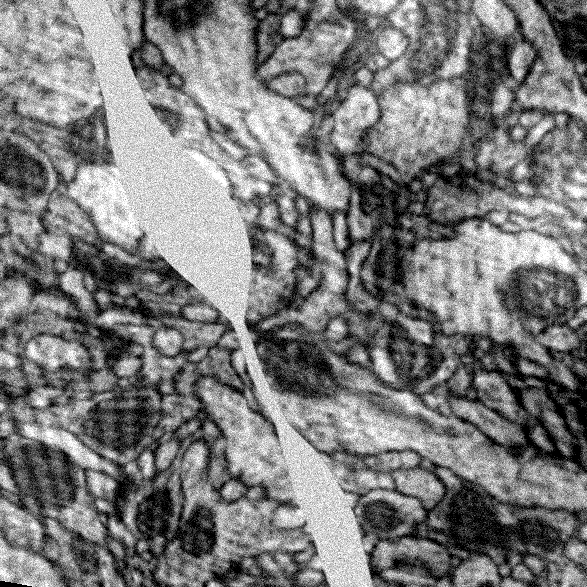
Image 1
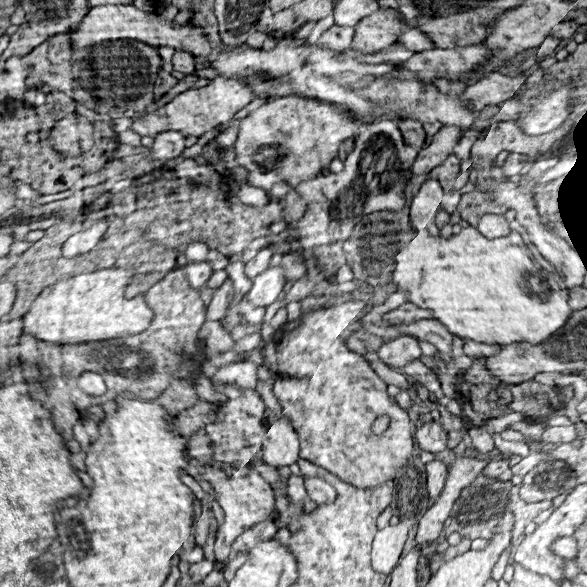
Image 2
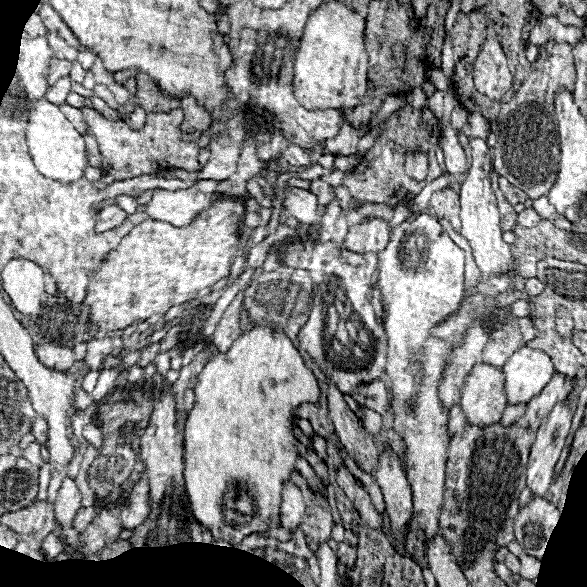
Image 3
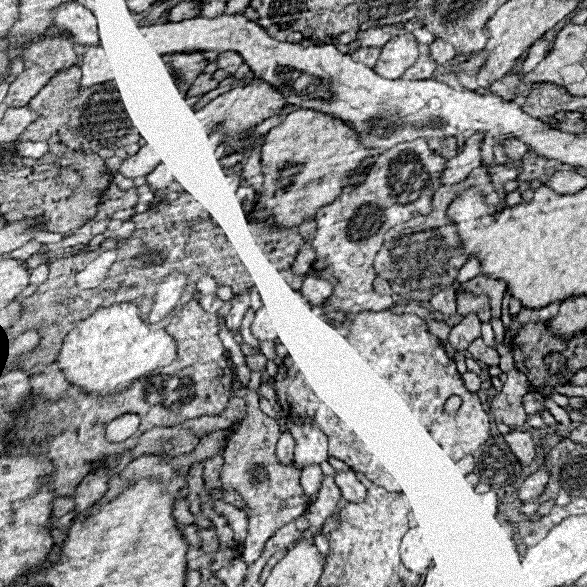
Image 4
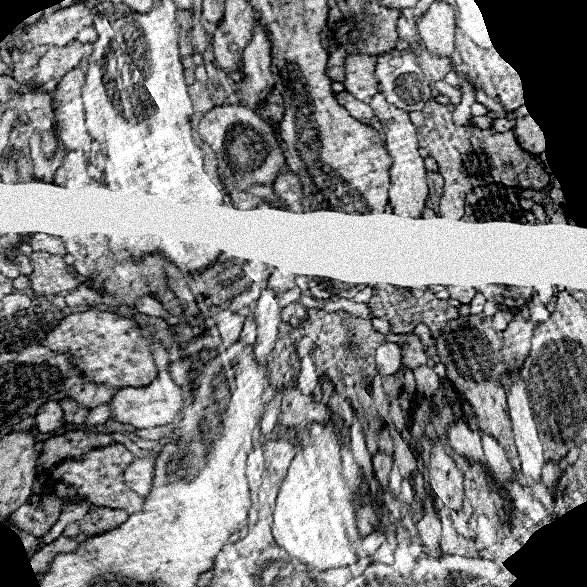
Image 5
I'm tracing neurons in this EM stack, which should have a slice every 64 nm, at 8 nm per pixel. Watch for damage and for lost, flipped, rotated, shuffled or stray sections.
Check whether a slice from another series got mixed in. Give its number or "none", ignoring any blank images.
none

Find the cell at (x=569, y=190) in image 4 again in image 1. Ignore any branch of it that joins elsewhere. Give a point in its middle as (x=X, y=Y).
(x=560, y=339)

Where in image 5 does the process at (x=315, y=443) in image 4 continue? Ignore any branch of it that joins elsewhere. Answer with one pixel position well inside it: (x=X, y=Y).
(x=160, y=402)

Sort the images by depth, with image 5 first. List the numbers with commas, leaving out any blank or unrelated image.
5, 1, 3, 2, 4

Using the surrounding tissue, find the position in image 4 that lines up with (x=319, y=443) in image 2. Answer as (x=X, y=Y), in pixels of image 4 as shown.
(x=347, y=444)

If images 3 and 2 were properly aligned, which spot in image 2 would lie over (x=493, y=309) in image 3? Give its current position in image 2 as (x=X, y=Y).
(x=297, y=60)

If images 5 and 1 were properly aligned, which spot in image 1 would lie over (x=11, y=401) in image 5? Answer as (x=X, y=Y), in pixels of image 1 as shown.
(x=425, y=24)

